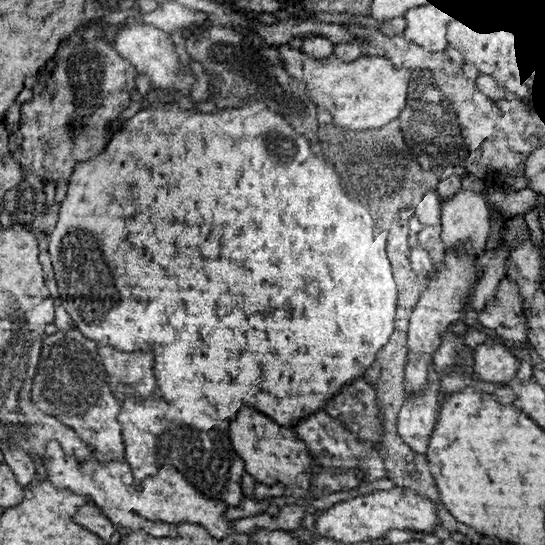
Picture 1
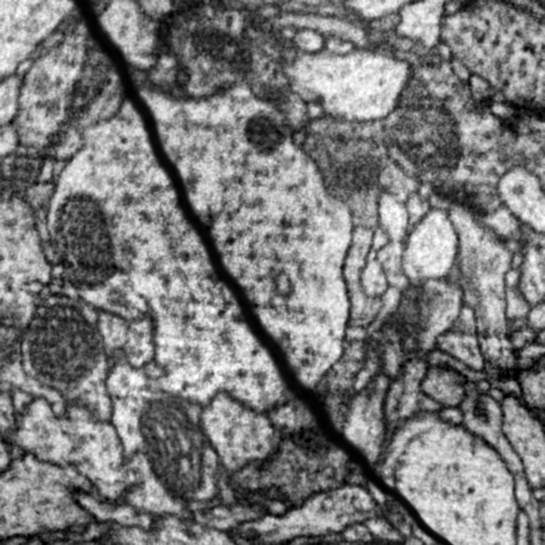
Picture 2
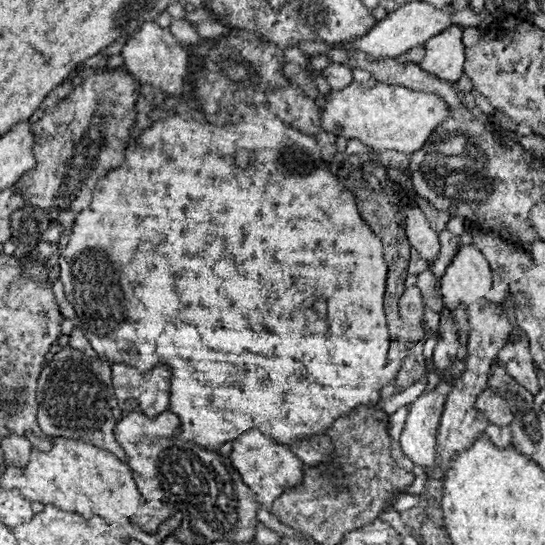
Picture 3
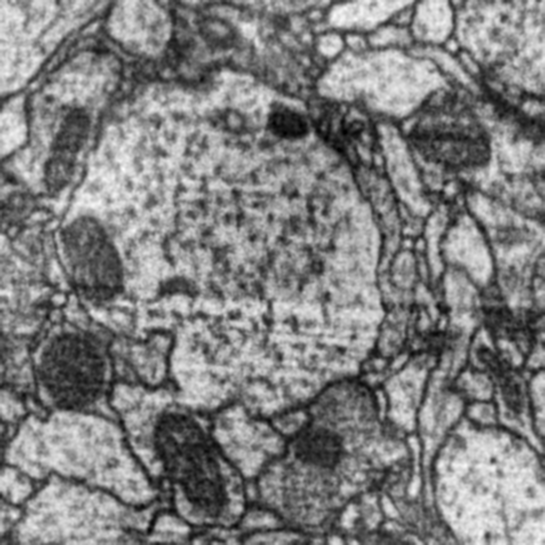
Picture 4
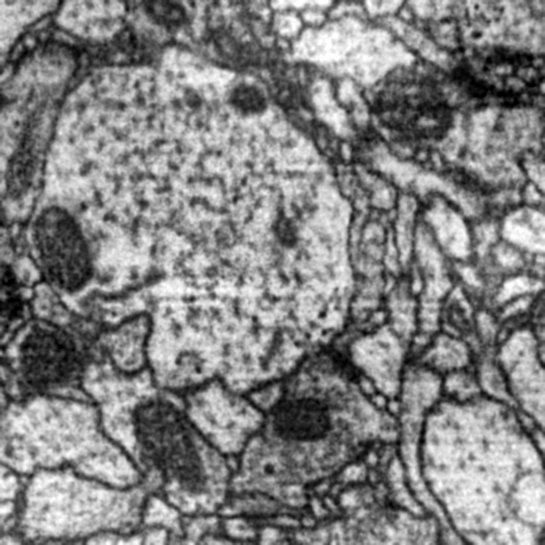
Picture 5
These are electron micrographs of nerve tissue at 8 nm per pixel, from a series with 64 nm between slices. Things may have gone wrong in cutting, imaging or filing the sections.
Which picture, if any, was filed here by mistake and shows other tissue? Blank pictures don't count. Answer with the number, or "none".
none

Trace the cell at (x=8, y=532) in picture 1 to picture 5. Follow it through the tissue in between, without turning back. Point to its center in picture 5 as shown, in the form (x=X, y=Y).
(x=60, y=506)

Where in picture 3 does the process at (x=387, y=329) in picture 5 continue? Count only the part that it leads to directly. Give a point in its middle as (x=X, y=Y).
(x=419, y=439)

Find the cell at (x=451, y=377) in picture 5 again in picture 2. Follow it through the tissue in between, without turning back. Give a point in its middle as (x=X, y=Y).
(x=452, y=416)

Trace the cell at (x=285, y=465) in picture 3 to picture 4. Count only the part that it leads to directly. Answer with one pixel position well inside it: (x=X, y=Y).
(x=248, y=443)

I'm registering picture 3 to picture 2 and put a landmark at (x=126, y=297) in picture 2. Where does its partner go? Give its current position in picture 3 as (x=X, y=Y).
(x=138, y=349)

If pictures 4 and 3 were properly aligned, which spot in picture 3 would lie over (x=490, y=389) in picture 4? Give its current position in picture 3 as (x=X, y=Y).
(x=506, y=416)

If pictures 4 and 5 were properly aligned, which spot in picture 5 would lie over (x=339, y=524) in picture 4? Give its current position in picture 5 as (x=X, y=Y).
(x=326, y=499)

